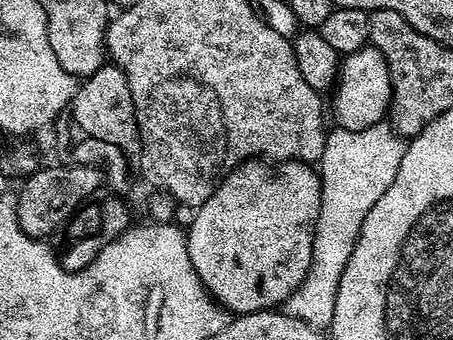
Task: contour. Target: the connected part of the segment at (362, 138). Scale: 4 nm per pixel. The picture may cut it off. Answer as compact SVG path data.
M387 124L370 126L362 132L330 135L321 159L323 213L315 225L315 256L309 264L308 279L314 282L315 278L317 285L328 288L341 284L341 272L345 272L345 264L349 264L349 256L353 256L365 216L369 216L371 206L377 204L389 184L393 184L401 168L404 149L404 139Z

